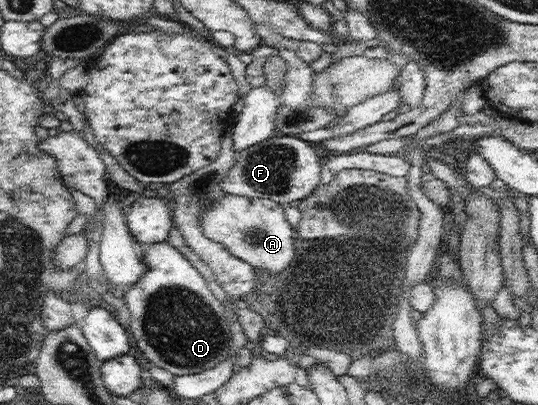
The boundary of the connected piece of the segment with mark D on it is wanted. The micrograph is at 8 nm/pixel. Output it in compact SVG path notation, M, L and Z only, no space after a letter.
M167 241L144 246L143 264L145 264L145 268L147 268L145 269L145 273L143 273L143 279L139 279L139 283L135 283L134 286L125 288L123 303L130 311L131 323L129 323L129 327L131 327L131 333L133 334L133 345L143 352L146 359L149 359L149 361L155 363L155 365L174 373L176 376L187 376L191 374L200 374L201 372L214 368L218 363L221 363L224 359L233 355L235 349L231 334L231 318L221 302L213 296L213 293L207 286L208 284L205 282L205 279L203 279L199 271L194 269L193 265L185 259L183 254L181 254L181 251L177 251L177 249L175 249L173 245L169 245Z

